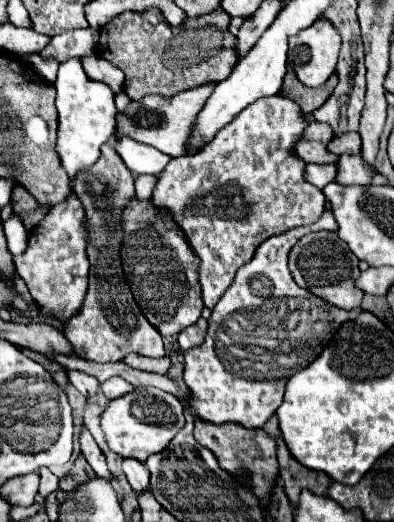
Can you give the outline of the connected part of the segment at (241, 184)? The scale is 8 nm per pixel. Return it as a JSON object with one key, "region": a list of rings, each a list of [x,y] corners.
{"region":[[[275,94],[275,96],[269,96],[269,98],[261,98],[261,100],[253,102],[251,106],[247,106],[233,122],[229,122],[227,128],[219,130],[219,132],[217,132],[217,138],[213,138],[213,140],[211,140],[207,146],[203,146],[199,152],[189,154],[189,156],[181,156],[181,158],[173,158],[173,160],[167,164],[167,168],[159,174],[159,182],[157,182],[155,190],[153,190],[153,204],[155,204],[157,208],[167,208],[167,210],[173,214],[175,222],[189,234],[189,242],[191,242],[191,246],[197,250],[197,254],[199,254],[199,258],[201,258],[199,280],[201,280],[201,288],[203,288],[203,302],[205,302],[207,308],[213,308],[213,306],[219,302],[219,298],[223,296],[223,292],[225,292],[225,290],[229,288],[229,284],[233,282],[233,276],[235,276],[237,268],[253,258],[253,252],[257,250],[257,246],[259,246],[263,240],[267,240],[269,236],[275,236],[275,234],[283,234],[285,230],[291,230],[291,228],[295,228],[295,226],[313,224],[313,222],[317,222],[319,216],[325,212],[325,196],[323,196],[323,192],[305,182],[303,174],[305,174],[305,166],[307,166],[307,164],[295,154],[295,146],[297,146],[297,142],[303,138],[303,132],[305,132],[307,126],[309,126],[309,116],[303,114],[303,110],[299,108],[297,102],[293,102],[293,100],[289,100],[289,98],[281,96],[281,94]]]}

